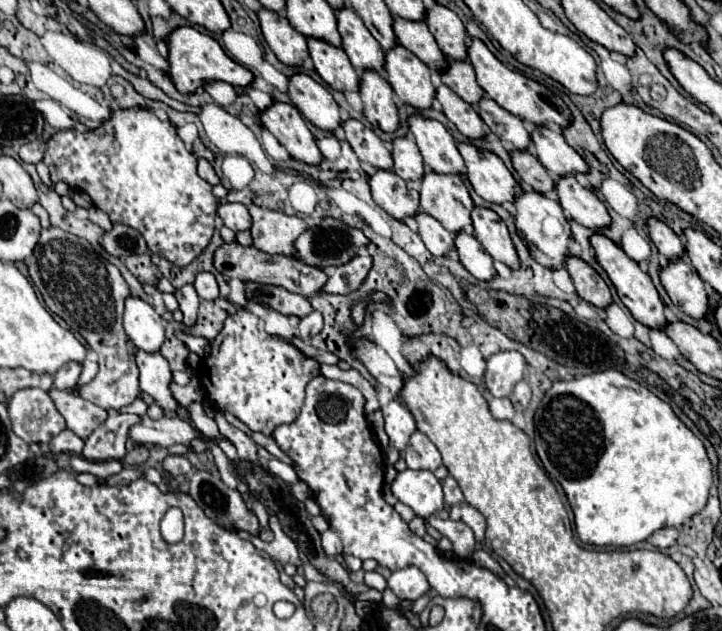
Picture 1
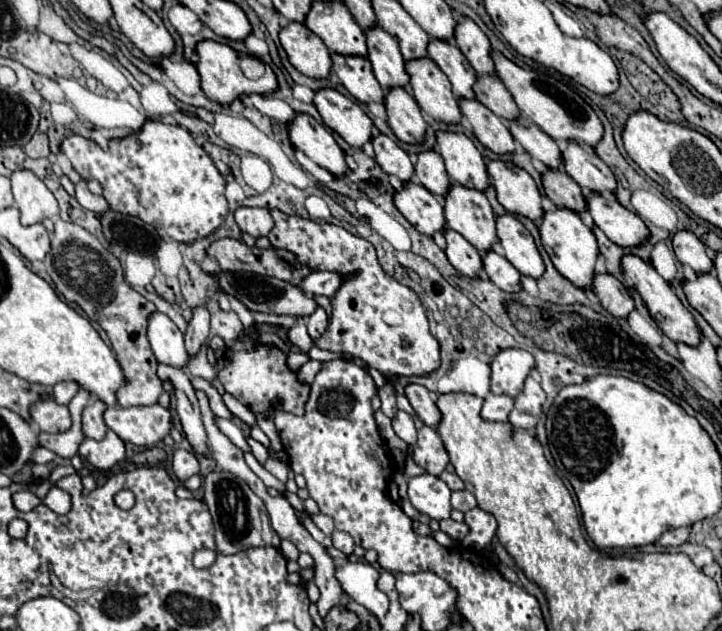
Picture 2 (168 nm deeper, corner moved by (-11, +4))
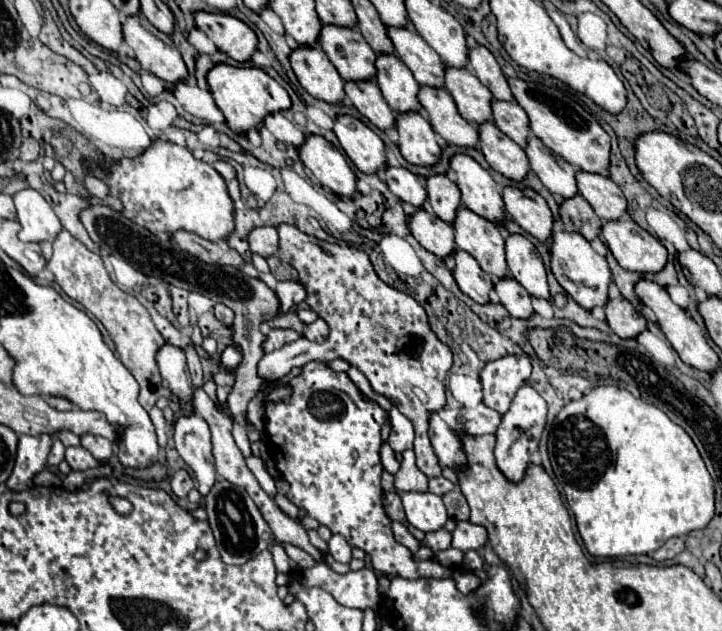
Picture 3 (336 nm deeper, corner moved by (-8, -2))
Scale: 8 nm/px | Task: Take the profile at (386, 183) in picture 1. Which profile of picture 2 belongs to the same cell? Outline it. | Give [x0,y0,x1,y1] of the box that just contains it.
[393,182,445,236]

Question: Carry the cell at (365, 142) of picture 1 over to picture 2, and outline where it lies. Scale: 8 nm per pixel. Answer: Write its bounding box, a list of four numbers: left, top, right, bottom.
[371,132,413,182]

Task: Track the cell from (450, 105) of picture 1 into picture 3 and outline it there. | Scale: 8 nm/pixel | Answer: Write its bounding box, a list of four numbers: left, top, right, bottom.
[478,122,530,182]

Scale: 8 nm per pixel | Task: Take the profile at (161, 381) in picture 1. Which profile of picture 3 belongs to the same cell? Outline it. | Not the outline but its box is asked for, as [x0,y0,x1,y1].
[174,416,216,496]

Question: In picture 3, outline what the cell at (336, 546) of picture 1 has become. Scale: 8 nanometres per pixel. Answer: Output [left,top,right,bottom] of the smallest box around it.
[328,534,352,564]

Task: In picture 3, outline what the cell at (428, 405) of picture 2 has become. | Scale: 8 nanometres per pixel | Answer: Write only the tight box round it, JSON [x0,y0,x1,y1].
[430,414,466,468]

